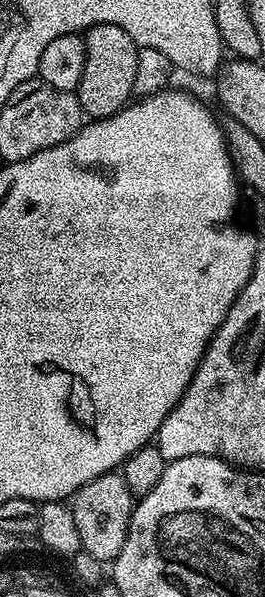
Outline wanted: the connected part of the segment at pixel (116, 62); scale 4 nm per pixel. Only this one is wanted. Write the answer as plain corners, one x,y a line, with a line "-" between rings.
93,25
83,35
85,45
85,67
81,69
81,81
77,88
79,104
84,116
91,119
103,119
106,115
115,115
134,96
137,55
133,37
117,25

